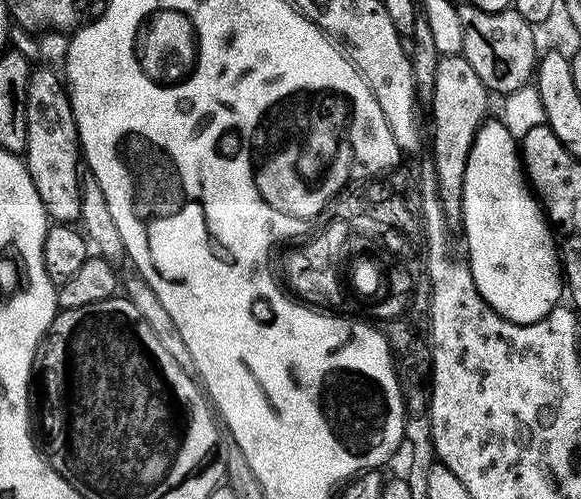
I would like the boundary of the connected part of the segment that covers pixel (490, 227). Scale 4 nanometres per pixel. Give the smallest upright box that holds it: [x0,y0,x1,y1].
[461,119,563,325]

